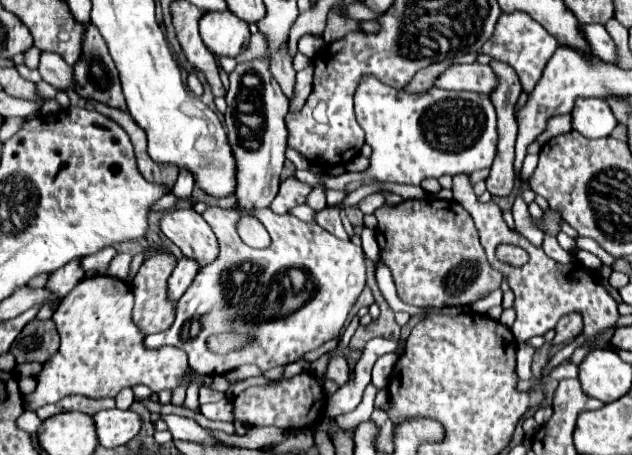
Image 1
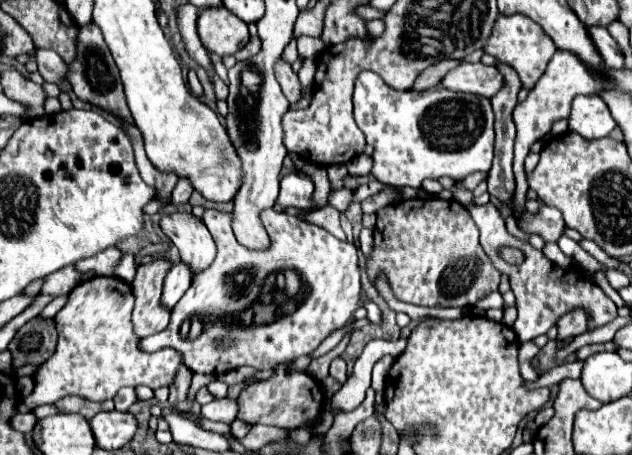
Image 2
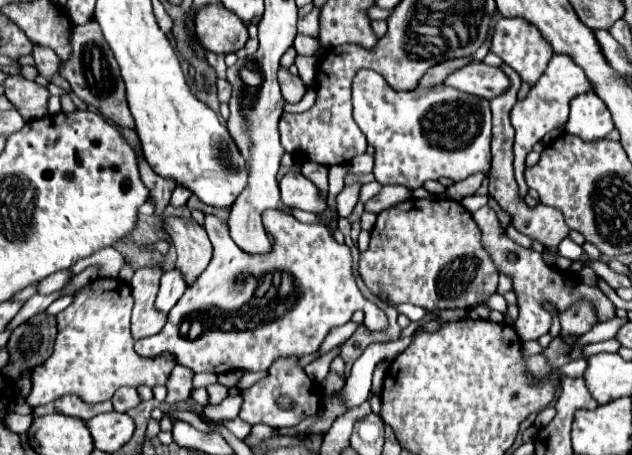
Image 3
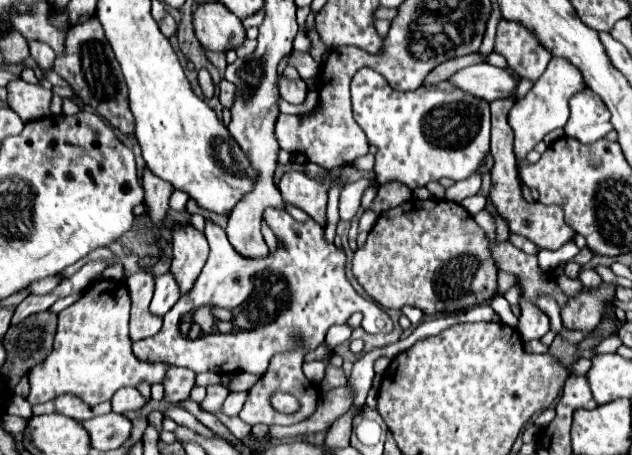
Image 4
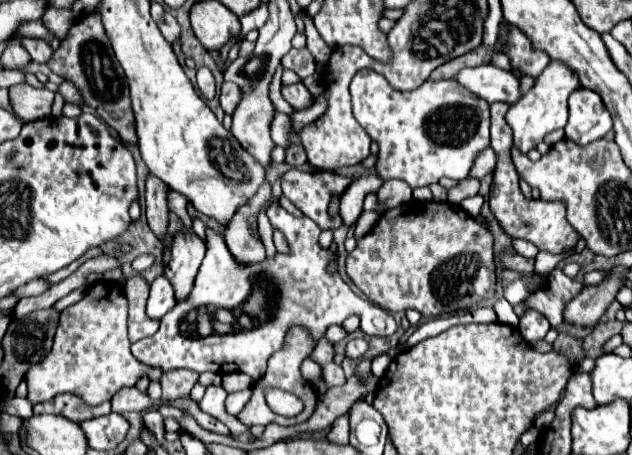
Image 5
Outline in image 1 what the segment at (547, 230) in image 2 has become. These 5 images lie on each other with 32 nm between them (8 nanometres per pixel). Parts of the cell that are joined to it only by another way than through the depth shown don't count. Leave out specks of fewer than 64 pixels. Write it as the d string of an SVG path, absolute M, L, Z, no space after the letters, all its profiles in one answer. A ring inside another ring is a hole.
M550 210L550 212L546 212L546 214L544 214L544 224L538 224L538 226L540 226L542 230L548 230L550 234L554 234L554 236L556 236L556 232L560 230L560 228L558 228L558 218L560 218L560 216L558 216L558 212Z

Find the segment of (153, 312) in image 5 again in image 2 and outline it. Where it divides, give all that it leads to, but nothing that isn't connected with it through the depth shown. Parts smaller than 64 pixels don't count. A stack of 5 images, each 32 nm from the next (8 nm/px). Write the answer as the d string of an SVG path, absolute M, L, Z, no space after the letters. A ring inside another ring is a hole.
M174 264L172 270L168 272L166 280L164 280L164 302L170 306L174 306L182 294L188 290L188 286L192 284L192 268L188 264Z

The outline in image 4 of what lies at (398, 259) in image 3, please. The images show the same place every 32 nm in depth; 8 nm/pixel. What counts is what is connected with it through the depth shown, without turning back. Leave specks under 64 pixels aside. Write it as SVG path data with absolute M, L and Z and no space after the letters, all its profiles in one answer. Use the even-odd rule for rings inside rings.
M412 198L380 214L376 226L368 234L366 246L362 250L356 250L352 258L352 274L358 278L364 290L384 308L400 310L404 304L410 304L420 308L424 314L440 314L466 310L490 300L496 294L498 270L488 252L488 242L484 240L482 228L460 204L450 200Z

